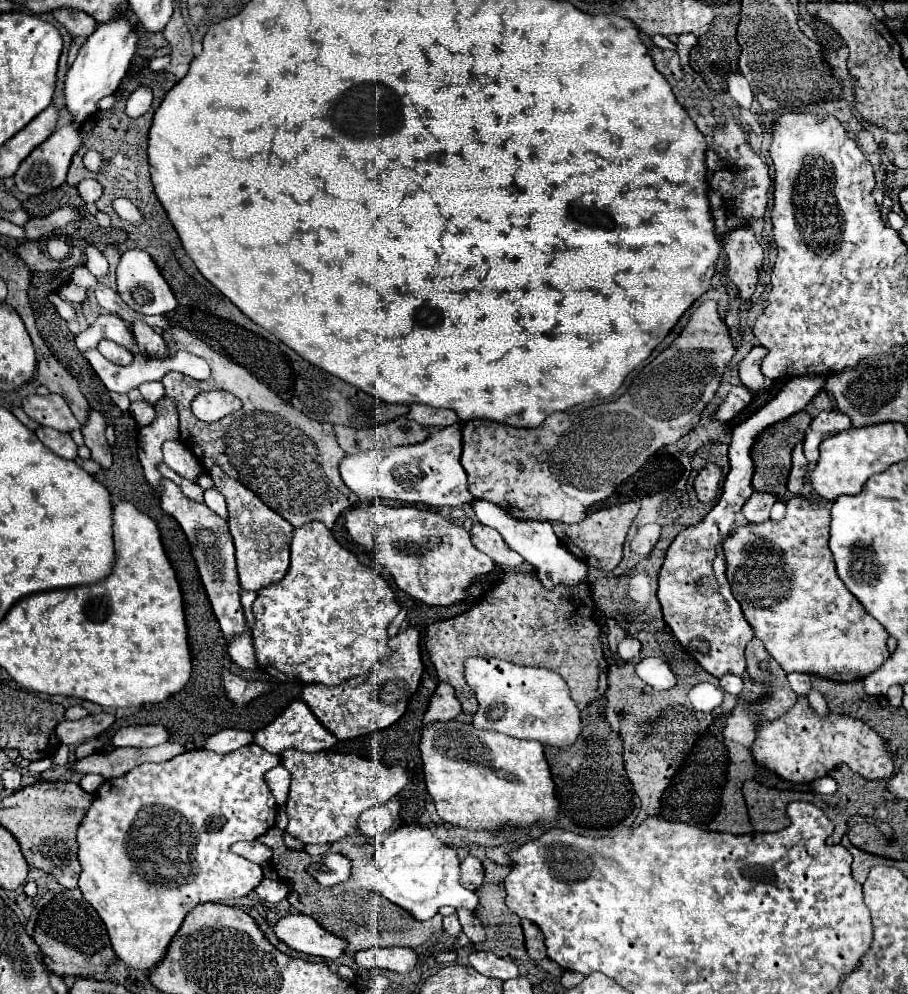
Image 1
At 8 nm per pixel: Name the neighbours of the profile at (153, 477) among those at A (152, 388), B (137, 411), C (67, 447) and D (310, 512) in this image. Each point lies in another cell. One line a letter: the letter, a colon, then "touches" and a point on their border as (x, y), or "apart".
A: touches (158, 399)
B: touches (154, 417)
C: apart
D: touches (178, 413)

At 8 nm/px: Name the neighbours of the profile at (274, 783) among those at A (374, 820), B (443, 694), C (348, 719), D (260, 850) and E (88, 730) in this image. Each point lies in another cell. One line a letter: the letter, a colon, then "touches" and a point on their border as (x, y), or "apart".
A: touches (289, 782)
B: apart
C: apart
D: apart
E: apart

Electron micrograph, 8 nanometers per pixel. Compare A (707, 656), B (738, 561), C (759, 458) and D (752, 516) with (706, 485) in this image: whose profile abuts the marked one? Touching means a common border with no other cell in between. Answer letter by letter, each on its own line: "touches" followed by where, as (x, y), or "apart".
A: touches (720, 487)
B: apart
C: apart
D: apart

